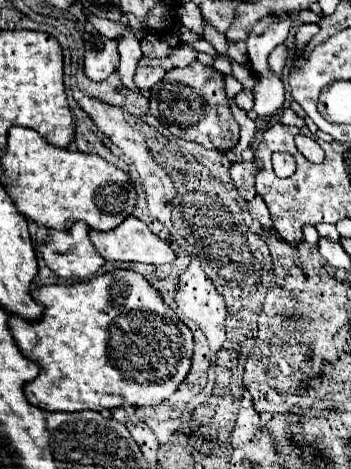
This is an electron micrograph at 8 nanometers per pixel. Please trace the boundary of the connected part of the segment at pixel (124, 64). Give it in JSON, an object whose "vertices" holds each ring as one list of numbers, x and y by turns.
{"vertices":[[124,29,124,37,120,37,118,41,118,51,120,51,120,67,118,67,118,75,122,85,126,85,126,89,137,91,137,87,132,83,134,71,136,71,136,63,142,57,140,51,140,41,136,37,130,37,130,29]]}

